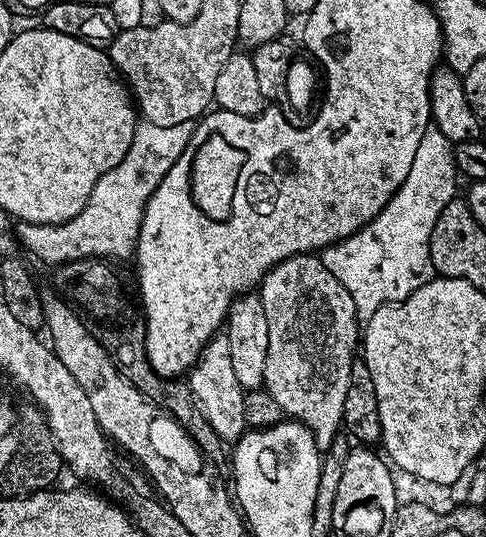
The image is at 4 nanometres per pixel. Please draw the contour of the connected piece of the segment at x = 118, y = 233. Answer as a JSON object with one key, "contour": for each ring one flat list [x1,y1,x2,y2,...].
{"contour":[[139,120,134,126,132,147,128,147,128,155,124,155,124,159,120,159,112,171,104,171,104,175,100,175,80,215,59,225,19,224,16,229,17,244,26,245,28,252,35,253,49,267,57,267,69,261,95,259,105,259,111,263,129,262,138,245,144,207,152,191,160,187,160,179,172,171,172,163,176,163,184,147,188,147,188,139,192,139,194,127,195,122,192,121,175,123,172,127,156,127,156,123]]}

